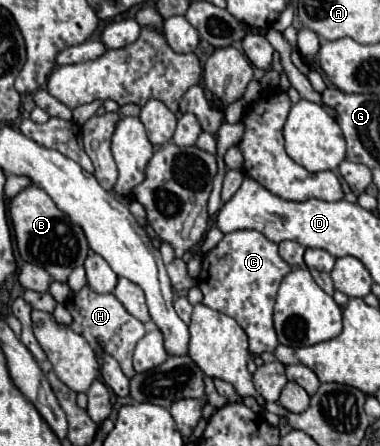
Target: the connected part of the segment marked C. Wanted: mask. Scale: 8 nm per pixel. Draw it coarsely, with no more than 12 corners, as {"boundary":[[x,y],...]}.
{"boundary":[[260,231],[204,255],[204,305],[260,355],[278,345],[274,297],[290,265]]}

